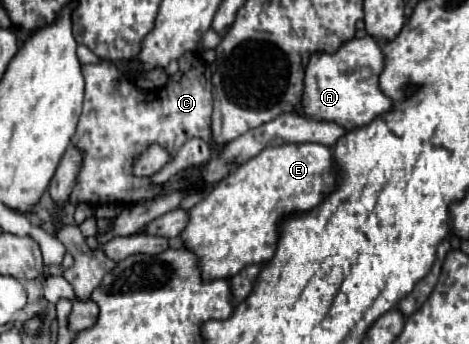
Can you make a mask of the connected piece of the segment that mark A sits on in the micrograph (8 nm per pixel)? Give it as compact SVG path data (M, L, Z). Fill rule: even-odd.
M374 37L352 39L344 43L336 53L328 55L312 55L306 77L304 77L304 95L302 95L302 109L300 113L318 121L334 121L346 129L356 129L368 125L378 115L388 113L394 103L388 95L384 95L378 87L378 77L384 69L386 57L382 45ZM370 67L374 71L372 77L362 79L360 69Z

